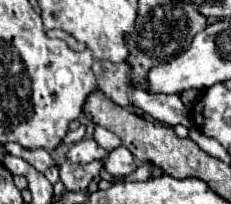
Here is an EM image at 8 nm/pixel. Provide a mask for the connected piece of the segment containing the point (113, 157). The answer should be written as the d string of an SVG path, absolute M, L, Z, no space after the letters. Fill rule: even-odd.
M119 146L113 152L109 152L105 160L105 170L113 176L129 176L137 170L137 164L133 154L125 146Z

